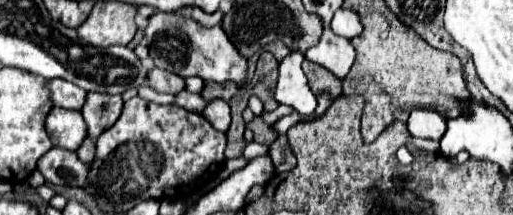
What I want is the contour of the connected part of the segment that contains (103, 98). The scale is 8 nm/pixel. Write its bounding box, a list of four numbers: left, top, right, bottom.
[81,93,121,139]

